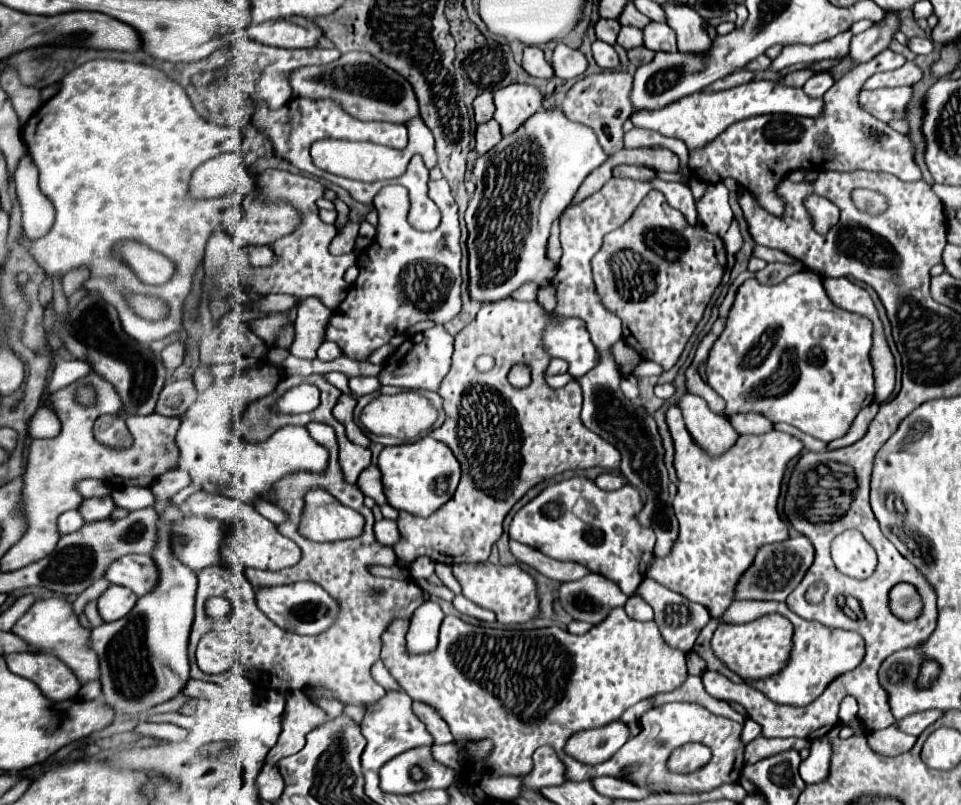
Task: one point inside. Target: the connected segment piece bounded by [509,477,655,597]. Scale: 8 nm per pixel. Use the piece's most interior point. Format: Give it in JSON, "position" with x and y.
{"position":[573,520]}

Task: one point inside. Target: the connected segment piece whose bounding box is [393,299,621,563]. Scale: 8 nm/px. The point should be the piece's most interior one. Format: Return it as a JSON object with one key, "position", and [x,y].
{"position":[484,411]}

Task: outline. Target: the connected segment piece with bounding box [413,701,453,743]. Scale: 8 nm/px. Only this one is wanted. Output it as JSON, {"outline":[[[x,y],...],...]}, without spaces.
{"outline":[[[413,701],[415,715],[427,725],[427,731],[433,735],[435,743],[451,743],[453,735],[449,731],[449,725],[435,713],[435,709],[429,709],[429,705],[423,705],[421,701]]]}

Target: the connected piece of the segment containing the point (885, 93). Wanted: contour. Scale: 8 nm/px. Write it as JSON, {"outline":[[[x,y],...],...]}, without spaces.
{"outline":[[[893,87],[893,89],[873,89],[861,91],[859,103],[879,121],[905,119],[907,105],[913,99],[913,87]]]}

